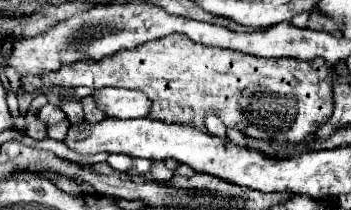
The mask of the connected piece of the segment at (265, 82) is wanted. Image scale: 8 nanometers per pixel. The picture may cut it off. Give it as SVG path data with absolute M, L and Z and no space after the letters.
M168 35L134 49L122 49L100 61L82 59L62 65L58 71L22 75L22 89L34 93L46 87L122 87L136 89L150 99L150 119L204 129L208 115L218 117L228 129L270 145L294 149L314 137L316 129L332 115L330 65L324 59L262 59L230 49L212 49L188 41L184 35Z

